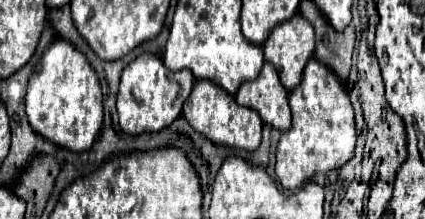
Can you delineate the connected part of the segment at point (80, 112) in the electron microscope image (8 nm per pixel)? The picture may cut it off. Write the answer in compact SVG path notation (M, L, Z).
M56 39L42 55L28 91L26 115L32 129L44 139L70 151L86 151L92 147L102 127L102 91L88 59L66 39Z

